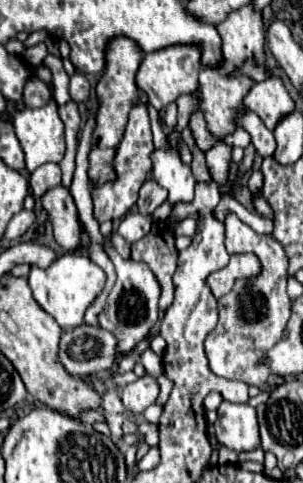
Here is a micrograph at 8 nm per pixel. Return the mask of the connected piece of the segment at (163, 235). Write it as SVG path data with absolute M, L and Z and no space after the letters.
M155 221L151 231L131 245L131 259L147 263L161 283L159 307L165 311L173 299L173 273L177 269L177 247L175 233L167 221Z

